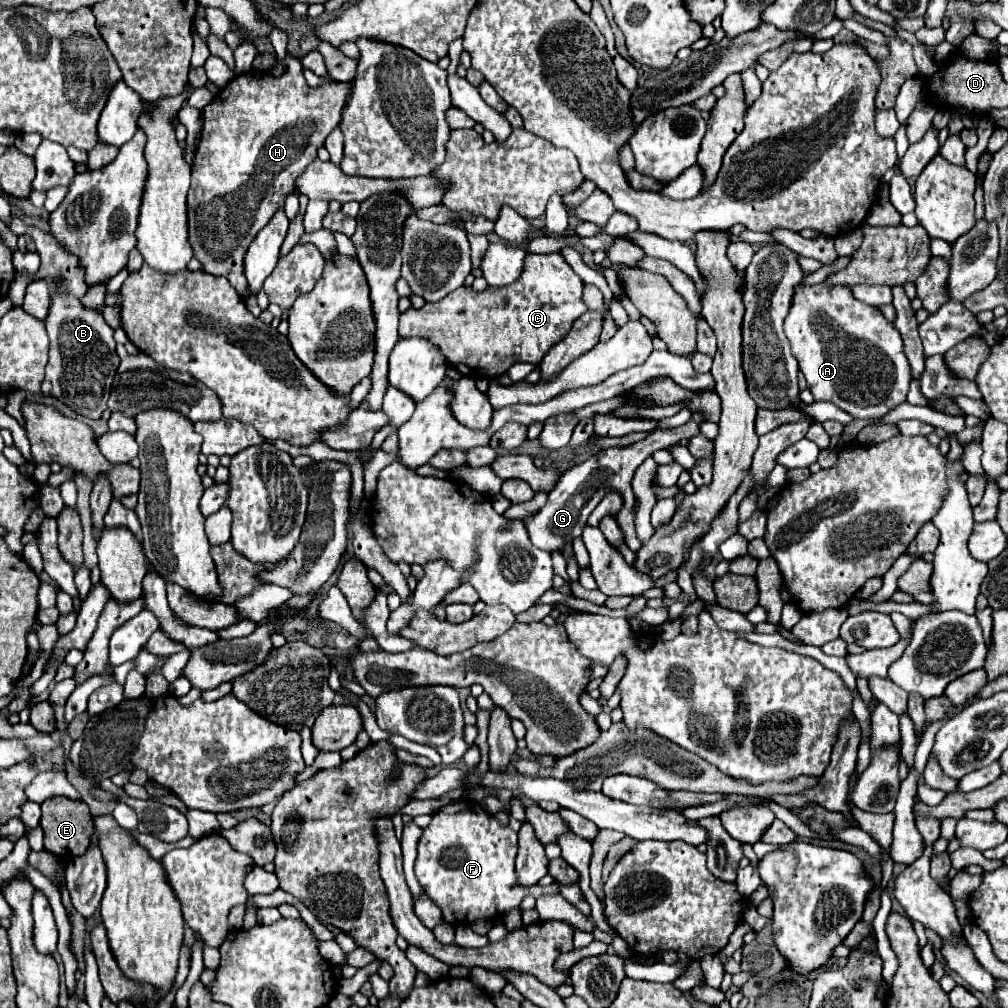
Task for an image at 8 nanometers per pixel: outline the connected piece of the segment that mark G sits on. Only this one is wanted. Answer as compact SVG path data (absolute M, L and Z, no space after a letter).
M695 410L691 412L691 420L679 428L673 430L655 430L651 436L647 436L641 442L635 442L631 446L623 446L623 448L607 448L597 452L595 456L587 458L585 462L569 468L567 472L563 472L563 476L559 478L559 482L555 484L555 488L549 492L549 500L547 504L533 514L531 518L525 520L525 526L529 530L529 538L533 542L533 546L553 552L553 550L561 550L567 542L571 544L573 538L577 538L583 530L583 526L587 524L589 514L593 512L593 508L611 492L619 492L624 498L624 505L617 515L616 521L622 530L627 546L637 552L642 543L639 541L634 525L633 514L633 490L631 490L631 480L635 470L643 464L645 458L649 458L655 450L661 450L669 444L677 444L681 438L693 438L701 432L701 424L705 422L705 414Z

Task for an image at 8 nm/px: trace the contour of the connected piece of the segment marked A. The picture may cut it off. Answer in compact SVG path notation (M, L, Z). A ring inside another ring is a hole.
M797 286L783 330L815 400L833 402L855 418L881 418L905 402L911 366L903 352L901 334L885 320L879 308L865 306L849 288ZM821 318L833 324L829 338L825 338Z

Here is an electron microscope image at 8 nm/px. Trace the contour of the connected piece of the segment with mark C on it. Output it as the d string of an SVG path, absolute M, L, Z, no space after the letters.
M559 252L527 254L523 274L513 286L501 290L487 288L485 292L475 292L473 288L461 286L437 304L425 304L419 310L409 308L407 312L401 314L399 336L429 338L435 346L441 348L447 362L455 366L463 376L497 378L505 374L515 362L529 362L537 366L541 358L547 354L547 350L569 334L575 318L587 312L587 306L581 300L581 290L583 290L583 280L565 262L563 254Z

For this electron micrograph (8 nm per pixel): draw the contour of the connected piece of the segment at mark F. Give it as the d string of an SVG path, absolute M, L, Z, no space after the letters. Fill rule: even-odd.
M462 799L435 812L431 824L423 830L423 836L417 848L415 876L419 884L425 888L425 894L443 912L443 920L451 926L469 926L479 918L489 918L489 920L499 918L507 914L509 910L517 908L525 896L539 898L539 896L549 896L549 894L561 894L557 882L553 882L551 886L517 884L515 854L517 854L517 832L513 832L509 826L501 826L481 804Z

